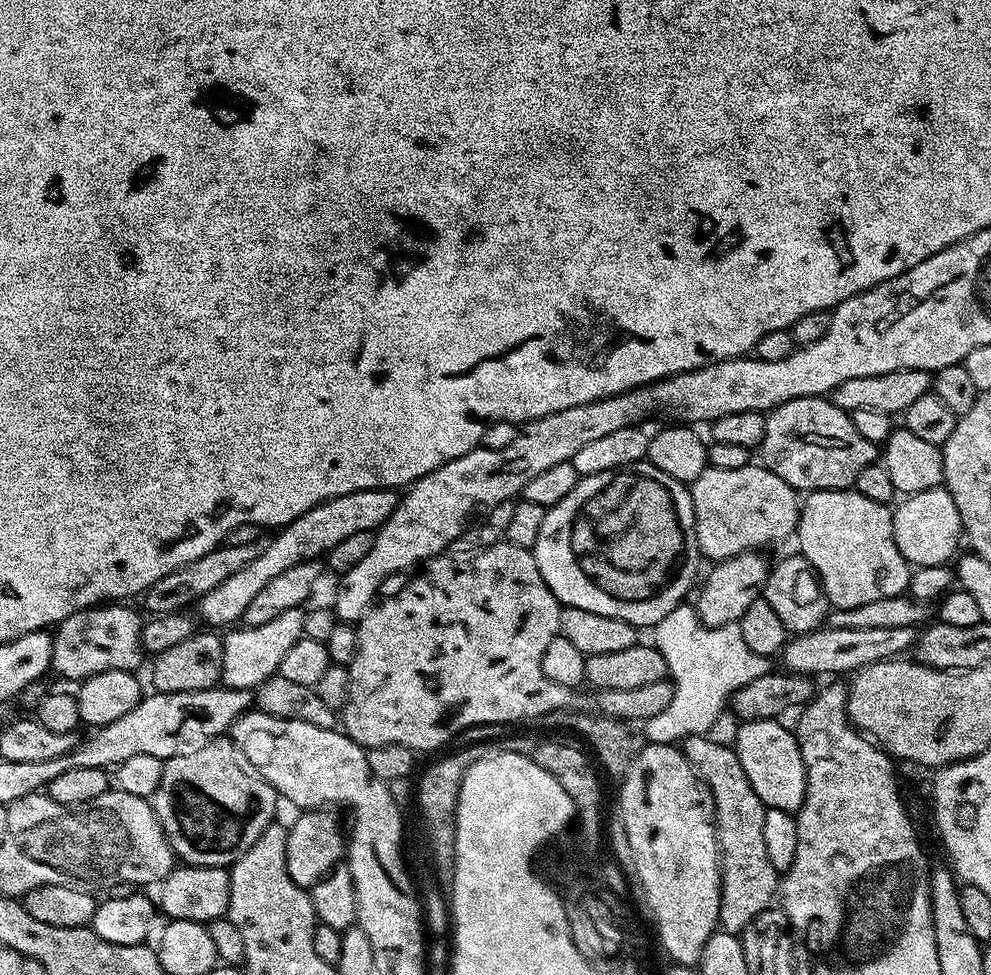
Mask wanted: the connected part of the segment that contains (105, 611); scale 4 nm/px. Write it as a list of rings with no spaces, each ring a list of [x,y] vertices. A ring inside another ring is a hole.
[[[105,602],[70,614],[55,625],[52,632],[51,671],[68,680],[83,682],[106,670],[130,672],[139,669],[139,664],[146,659],[146,653],[140,647],[144,620],[134,609],[127,608],[128,606],[124,602]]]

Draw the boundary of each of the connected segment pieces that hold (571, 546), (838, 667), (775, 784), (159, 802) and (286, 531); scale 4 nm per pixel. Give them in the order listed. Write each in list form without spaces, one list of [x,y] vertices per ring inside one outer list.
[[[647,462],[582,476],[562,502],[545,511],[534,555],[546,586],[550,586],[561,605],[622,618],[637,630],[655,629],[666,614],[685,603],[684,595],[696,580],[696,567],[702,564],[694,534],[692,493],[670,474],[662,474],[658,466]]]
[[[821,626],[812,632],[801,632],[793,635],[782,649],[783,667],[789,672],[797,672],[803,676],[832,678],[835,672],[855,674],[861,668],[877,664],[883,660],[900,658],[904,652],[913,647],[918,635],[916,628],[910,626],[894,626],[891,630],[877,626],[871,630],[850,630]]]
[[[779,719],[743,721],[734,747],[746,778],[750,778],[750,786],[754,786],[754,794],[758,794],[764,807],[795,814],[806,794],[806,770],[795,731],[791,727],[783,728],[780,723]]]
[[[217,738],[209,740],[202,750],[194,750],[194,754],[182,754],[165,760],[162,782],[158,782],[158,790],[150,798],[150,803],[173,853],[179,859],[181,856],[184,864],[228,868],[242,853],[250,850],[258,834],[262,834],[262,830],[277,819],[276,800],[276,789],[253,773],[236,743],[230,738]]]
[[[375,488],[374,490],[358,490],[354,494],[342,494],[338,498],[330,498],[314,506],[306,514],[294,518],[294,522],[283,525],[277,531],[280,533],[269,544],[263,545],[260,555],[254,562],[242,567],[237,573],[230,574],[226,582],[214,586],[214,590],[210,590],[208,594],[201,597],[198,601],[199,619],[203,623],[205,620],[208,623],[205,625],[208,626],[216,626],[212,624],[232,626],[242,621],[246,606],[278,574],[282,574],[292,566],[297,566],[298,563],[323,557],[334,546],[338,546],[342,538],[347,538],[350,534],[358,534],[358,530],[367,532],[379,530],[390,518],[390,514],[394,514],[397,503],[398,496],[393,489]]]

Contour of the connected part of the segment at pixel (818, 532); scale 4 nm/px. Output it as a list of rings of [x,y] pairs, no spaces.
[[[821,488],[805,496],[794,536],[800,539],[799,555],[806,557],[819,576],[833,609],[866,606],[866,602],[878,602],[878,598],[907,593],[913,569],[894,542],[889,505],[870,502],[854,490],[842,488]]]

